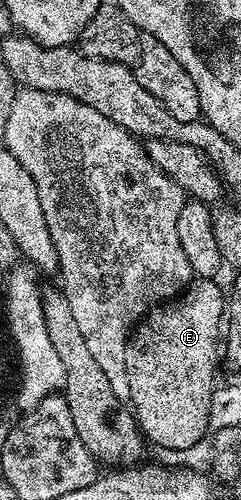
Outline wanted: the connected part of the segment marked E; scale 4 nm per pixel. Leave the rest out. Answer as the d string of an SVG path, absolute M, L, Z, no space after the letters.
M211 278L196 279L174 300L152 308L133 329L133 343L127 354L129 404L139 421L139 431L154 446L185 450L201 442L212 427L210 399L217 387L215 363L221 360L221 329L225 324L225 292L215 283Z

